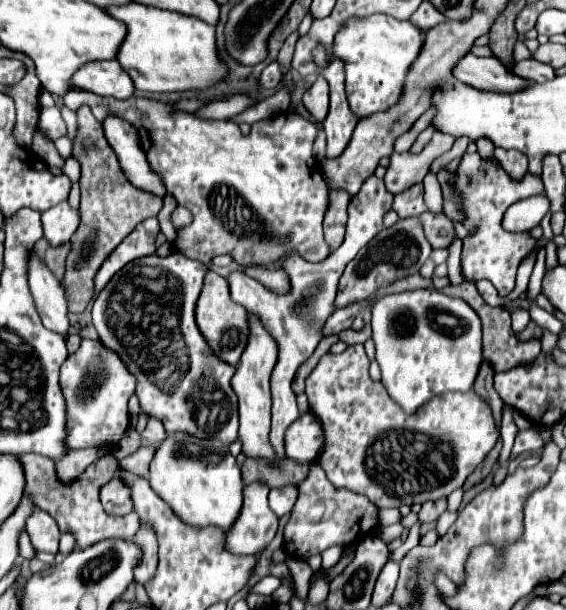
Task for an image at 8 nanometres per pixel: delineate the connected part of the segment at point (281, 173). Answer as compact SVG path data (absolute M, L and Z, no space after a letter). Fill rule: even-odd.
M70 89L62 97L64 105L76 111L80 105L88 105L94 117L102 123L108 115L116 115L140 133L142 147L154 171L158 171L166 183L168 193L178 205L192 211L194 221L186 229L186 235L178 235L174 247L188 259L200 263L212 263L212 257L230 253L238 265L272 265L288 251L298 251L300 257L312 263L320 263L330 255L330 249L322 237L322 219L328 207L328 191L322 181L318 161L312 157L312 145L316 139L316 127L296 113L278 113L270 119L252 123L248 137L244 137L234 121L202 119L188 111L176 111L172 105L156 99L136 97L118 101L114 97L100 97L90 91ZM284 235L292 235L290 243L280 243Z

